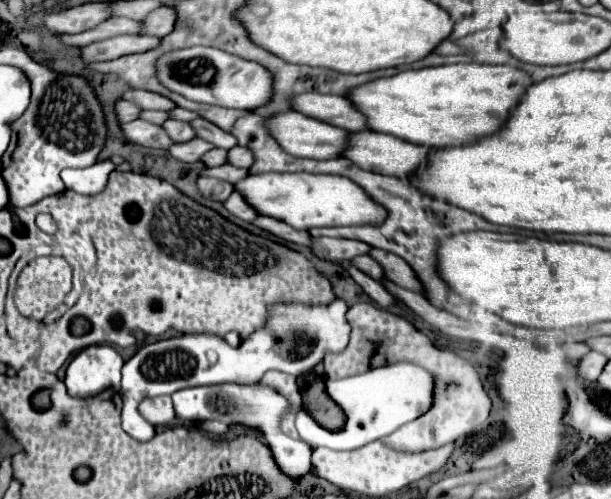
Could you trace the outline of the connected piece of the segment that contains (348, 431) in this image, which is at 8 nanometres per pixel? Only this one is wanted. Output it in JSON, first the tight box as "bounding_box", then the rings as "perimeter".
{"bounding_box":[296,362,434,450],"perimeter":[[[410,362],[368,370],[364,374],[356,374],[340,380],[326,380],[328,396],[346,414],[344,428],[338,432],[326,430],[304,408],[296,412],[296,428],[302,440],[308,442],[312,448],[318,446],[328,446],[336,450],[360,448],[368,442],[392,434],[392,430],[398,430],[404,422],[412,422],[414,418],[422,416],[424,410],[428,410],[432,404],[432,386],[434,386],[432,374]]]}

